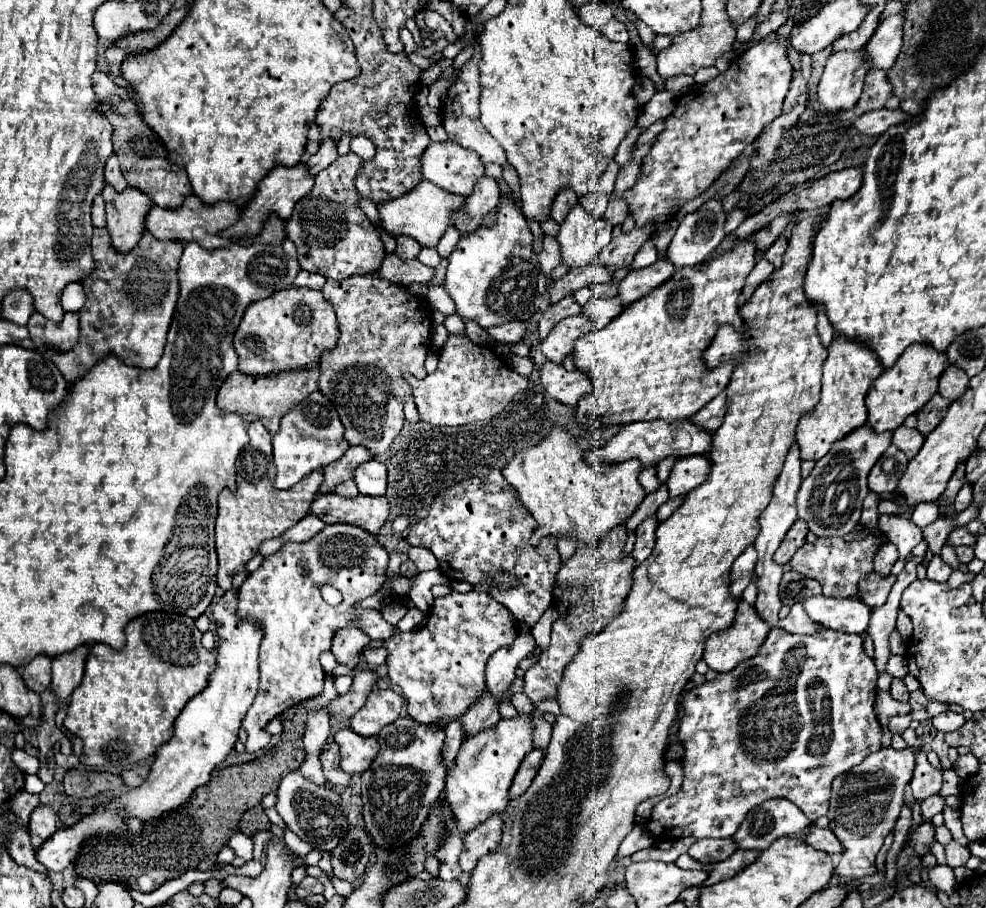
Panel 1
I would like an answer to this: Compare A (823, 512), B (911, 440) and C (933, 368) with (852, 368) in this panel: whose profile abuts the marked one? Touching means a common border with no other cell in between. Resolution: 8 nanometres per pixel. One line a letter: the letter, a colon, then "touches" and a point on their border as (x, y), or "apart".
A: touches (839, 438)
B: apart
C: touches (866, 393)

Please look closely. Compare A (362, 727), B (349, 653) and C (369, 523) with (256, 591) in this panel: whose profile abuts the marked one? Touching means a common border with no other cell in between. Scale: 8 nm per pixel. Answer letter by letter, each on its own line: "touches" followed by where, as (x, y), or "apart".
A: apart
B: touches (336, 632)
C: touches (353, 524)

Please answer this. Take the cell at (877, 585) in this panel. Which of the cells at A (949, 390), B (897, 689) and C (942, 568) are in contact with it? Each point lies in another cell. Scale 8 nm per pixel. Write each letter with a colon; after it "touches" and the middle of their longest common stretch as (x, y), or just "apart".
A: apart
B: apart
C: apart

